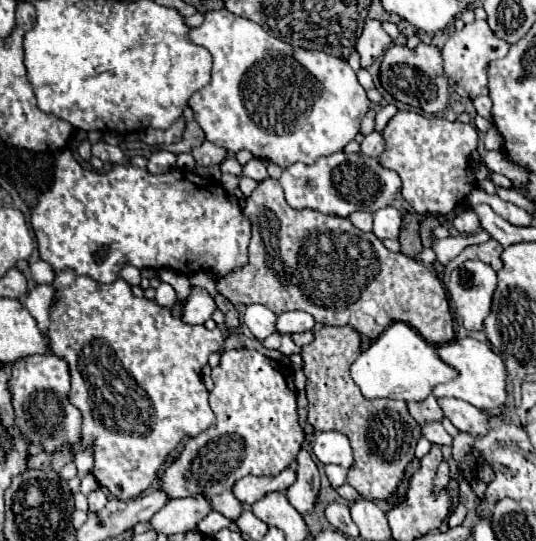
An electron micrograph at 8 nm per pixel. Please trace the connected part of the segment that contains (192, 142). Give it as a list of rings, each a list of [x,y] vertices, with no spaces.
[[[186,107],[184,117],[186,117],[186,123],[188,123],[188,125],[186,125],[186,131],[184,131],[182,141],[172,143],[172,145],[162,145],[160,149],[172,151],[172,153],[180,153],[180,151],[190,151],[192,147],[204,143],[204,139],[206,139],[206,137],[204,137],[204,131],[202,131],[202,127],[196,123],[196,119],[194,119],[194,111],[192,111],[190,107]]]

